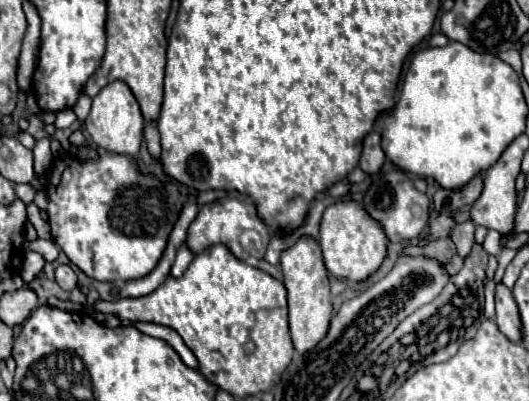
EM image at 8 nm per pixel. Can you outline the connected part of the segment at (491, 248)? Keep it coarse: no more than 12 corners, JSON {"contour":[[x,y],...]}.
{"contour":[[488,230],[482,244],[489,255],[497,258],[502,253],[501,236]]}

